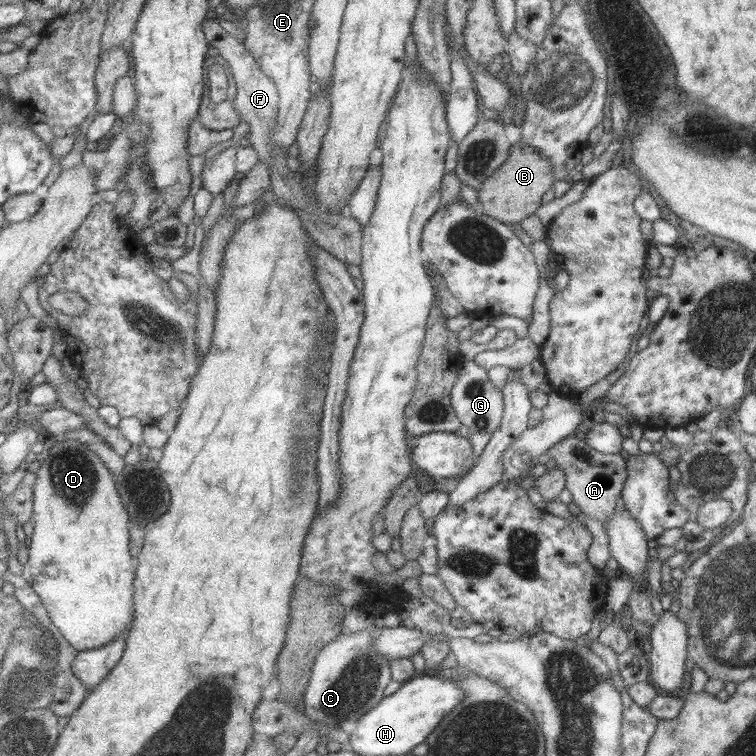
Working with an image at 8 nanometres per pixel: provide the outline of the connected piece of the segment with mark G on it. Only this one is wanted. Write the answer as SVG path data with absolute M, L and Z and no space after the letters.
M473 360L464 361L464 368L459 370L459 380L453 392L453 402L460 423L469 429L470 435L479 432L495 433L503 424L504 395L488 379L488 370L478 366Z

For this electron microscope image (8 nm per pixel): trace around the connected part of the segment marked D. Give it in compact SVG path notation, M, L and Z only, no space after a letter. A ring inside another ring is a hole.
M50 439L49 446L50 457L39 470L35 490L35 534L30 542L30 559L24 566L23 575L41 597L55 626L79 651L104 648L127 634L137 617L138 569L134 568L130 538L133 522L112 470L98 453L82 444L82 440ZM50 564L57 566L59 575L46 575Z

